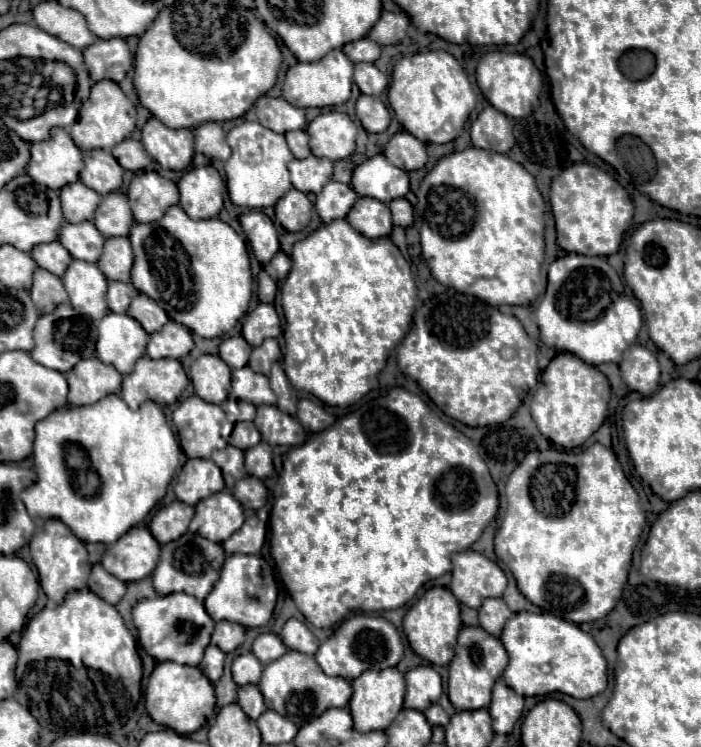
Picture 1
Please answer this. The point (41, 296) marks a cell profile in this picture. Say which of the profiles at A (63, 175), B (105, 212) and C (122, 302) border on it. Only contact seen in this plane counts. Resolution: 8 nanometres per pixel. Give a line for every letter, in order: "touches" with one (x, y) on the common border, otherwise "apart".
A: apart
B: apart
C: apart

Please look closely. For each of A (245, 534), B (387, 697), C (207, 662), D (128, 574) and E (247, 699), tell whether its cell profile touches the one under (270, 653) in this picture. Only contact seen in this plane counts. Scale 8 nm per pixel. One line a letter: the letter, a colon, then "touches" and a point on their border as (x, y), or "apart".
A: apart
B: apart
C: apart
D: apart
E: apart

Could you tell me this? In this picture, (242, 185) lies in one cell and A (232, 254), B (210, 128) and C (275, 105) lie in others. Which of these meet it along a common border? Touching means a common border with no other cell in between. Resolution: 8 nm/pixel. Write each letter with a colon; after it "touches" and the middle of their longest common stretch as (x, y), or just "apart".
A: apart
B: touches (228, 146)
C: touches (266, 127)

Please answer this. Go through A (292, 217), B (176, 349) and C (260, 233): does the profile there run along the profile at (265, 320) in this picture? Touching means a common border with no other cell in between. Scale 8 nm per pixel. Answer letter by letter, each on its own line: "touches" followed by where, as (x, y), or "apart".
A: apart
B: apart
C: apart

